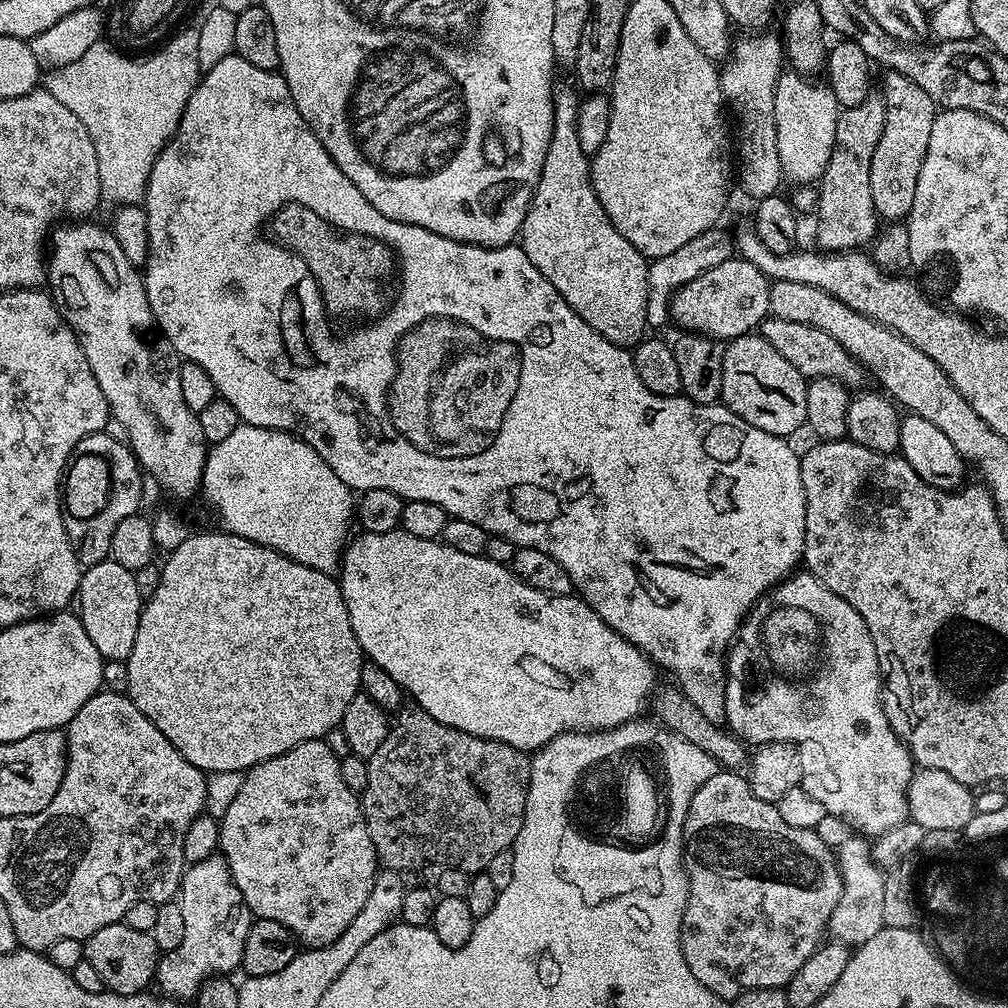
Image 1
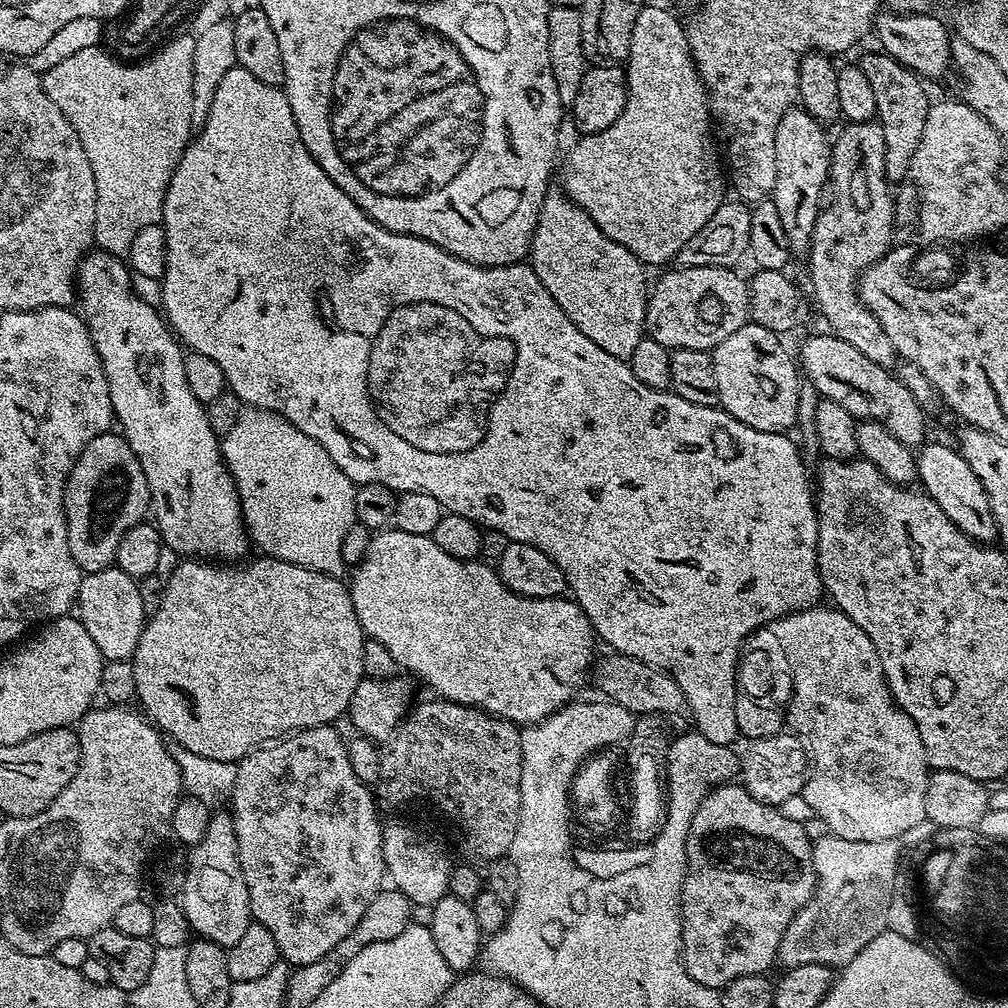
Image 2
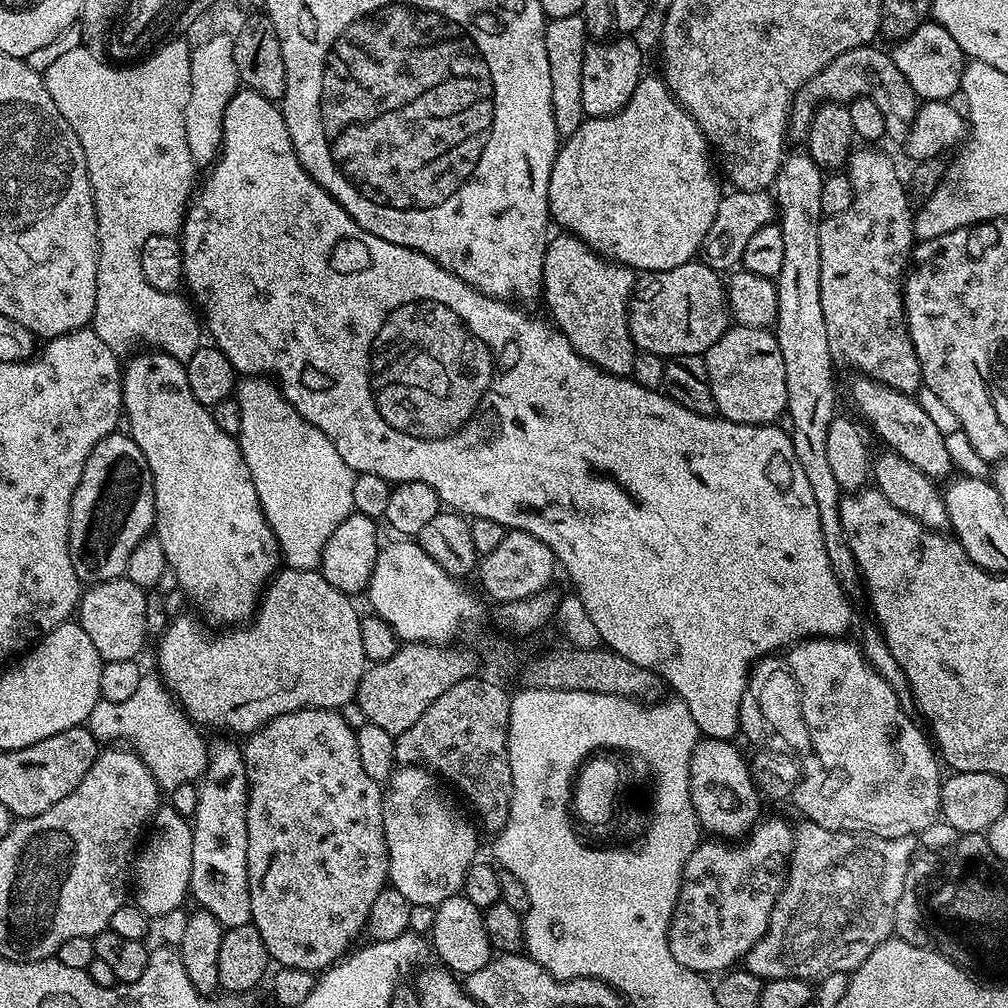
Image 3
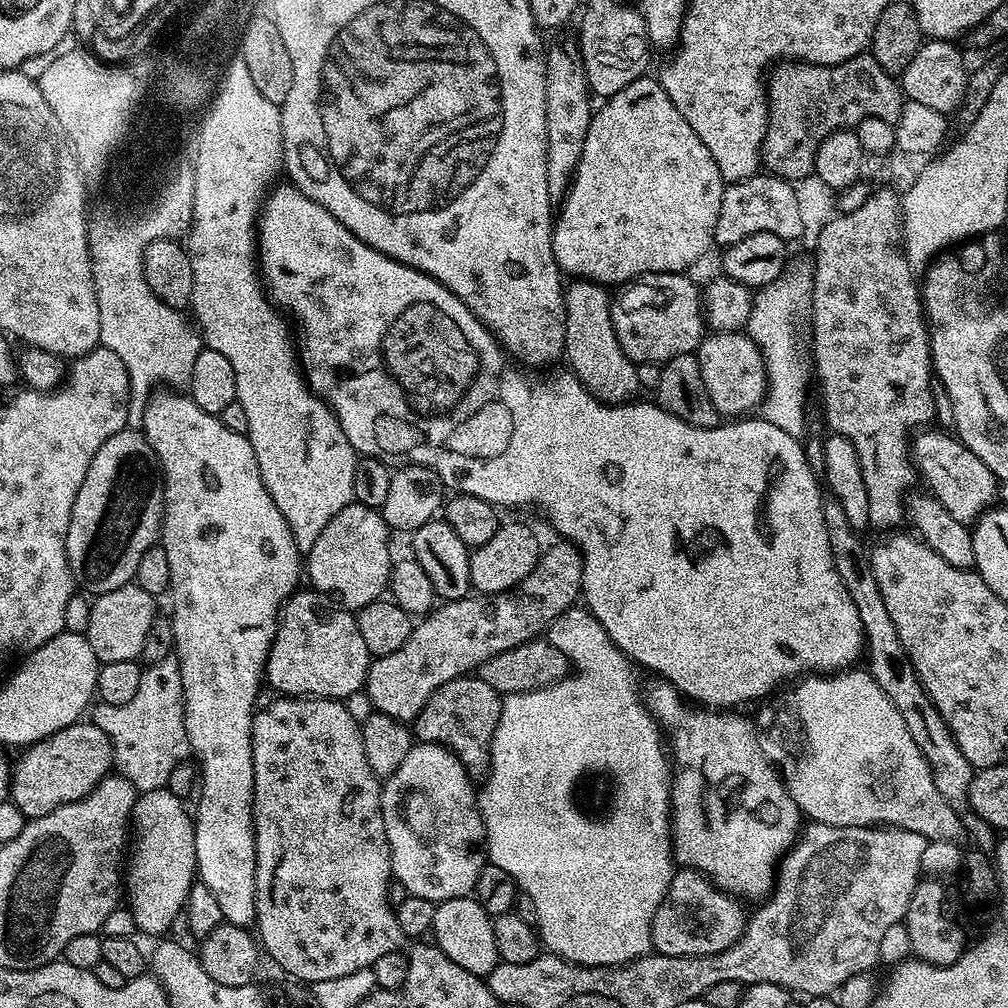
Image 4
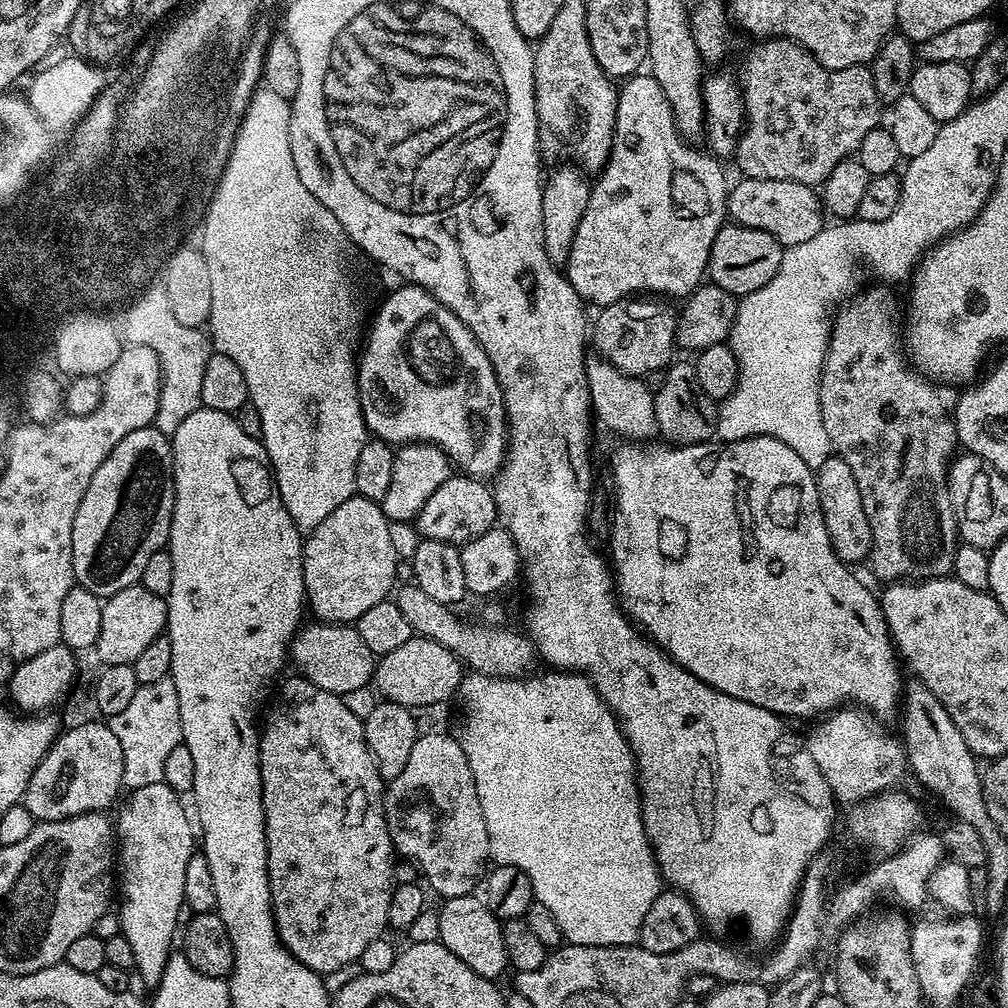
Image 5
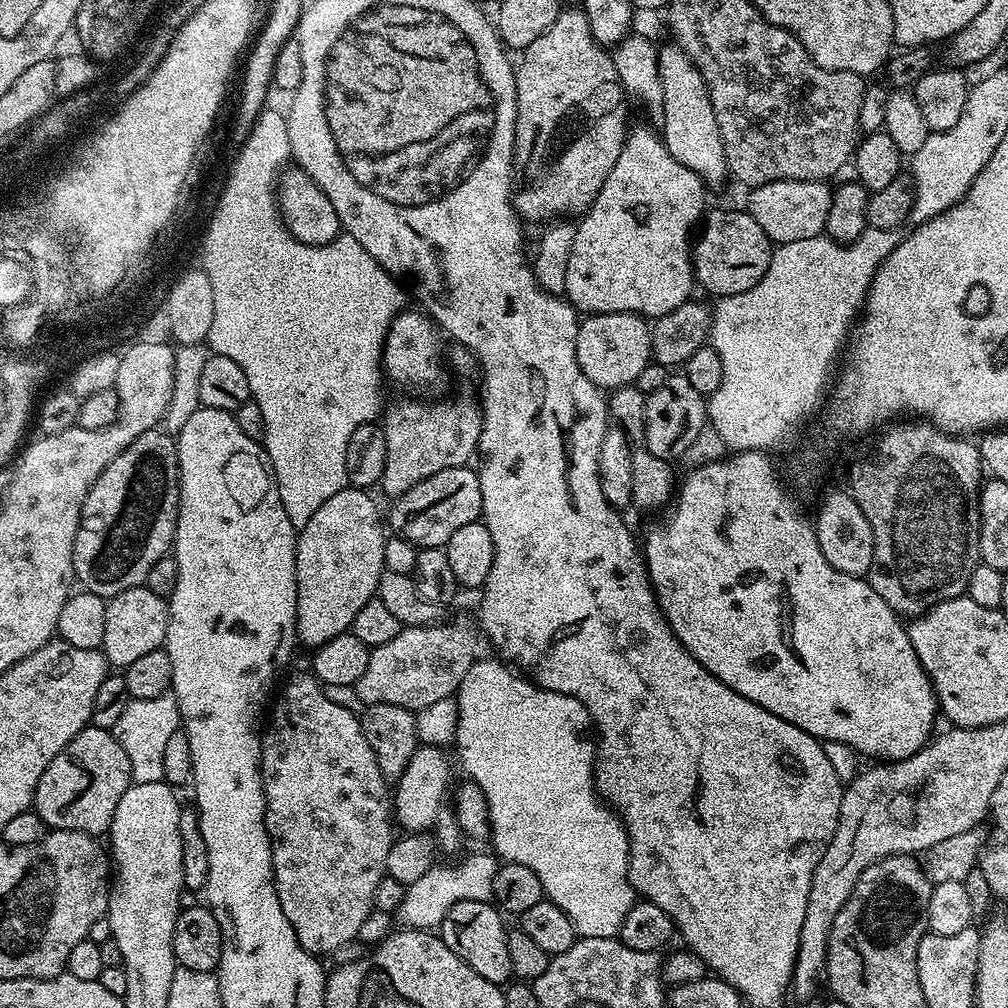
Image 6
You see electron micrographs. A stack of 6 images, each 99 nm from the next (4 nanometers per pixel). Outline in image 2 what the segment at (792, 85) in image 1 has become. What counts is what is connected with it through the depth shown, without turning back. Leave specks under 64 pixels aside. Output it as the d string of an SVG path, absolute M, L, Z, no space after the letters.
M793 106L782 122L778 122L778 130L774 134L774 190L770 198L774 206L778 206L778 218L782 218L786 238L796 254L809 251L814 222L822 211L820 191L830 180L832 146L824 128L825 125L804 111L803 107Z

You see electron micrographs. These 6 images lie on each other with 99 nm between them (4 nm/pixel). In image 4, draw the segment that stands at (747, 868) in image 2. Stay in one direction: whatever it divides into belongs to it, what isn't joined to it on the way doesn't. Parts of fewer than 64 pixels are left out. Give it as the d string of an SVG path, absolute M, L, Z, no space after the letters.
M677 867L672 881L654 914L652 947L661 956L701 956L718 954L744 932L745 905L735 896L717 888L711 880L695 868Z

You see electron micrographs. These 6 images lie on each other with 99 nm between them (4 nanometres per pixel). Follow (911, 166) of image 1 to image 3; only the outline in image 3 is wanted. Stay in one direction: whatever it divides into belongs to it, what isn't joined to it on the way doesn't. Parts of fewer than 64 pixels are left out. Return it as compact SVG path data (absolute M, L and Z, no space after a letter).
M863 44L854 50L846 50L846 54L838 54L838 58L831 60L817 76L810 78L797 90L796 97L792 99L792 108L788 112L787 135L791 139L793 136L794 139L803 141L807 137L810 122L821 104L847 104L860 96L869 96L874 98L874 102L882 109L882 118L886 118L887 139L903 141L916 117L918 97L914 94L910 82L906 82L902 70L894 66L891 55L876 47Z

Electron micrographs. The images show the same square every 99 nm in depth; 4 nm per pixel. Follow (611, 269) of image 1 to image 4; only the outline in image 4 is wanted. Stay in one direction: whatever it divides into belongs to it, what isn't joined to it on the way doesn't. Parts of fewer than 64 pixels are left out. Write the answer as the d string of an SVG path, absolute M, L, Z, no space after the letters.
M573 279L564 289L564 354L568 360L567 367L582 382L582 386L592 396L596 396L603 404L626 404L633 399L635 392L641 391L638 382L636 361L622 350L618 336L612 326L612 300L610 292L603 284L595 284L593 280Z

